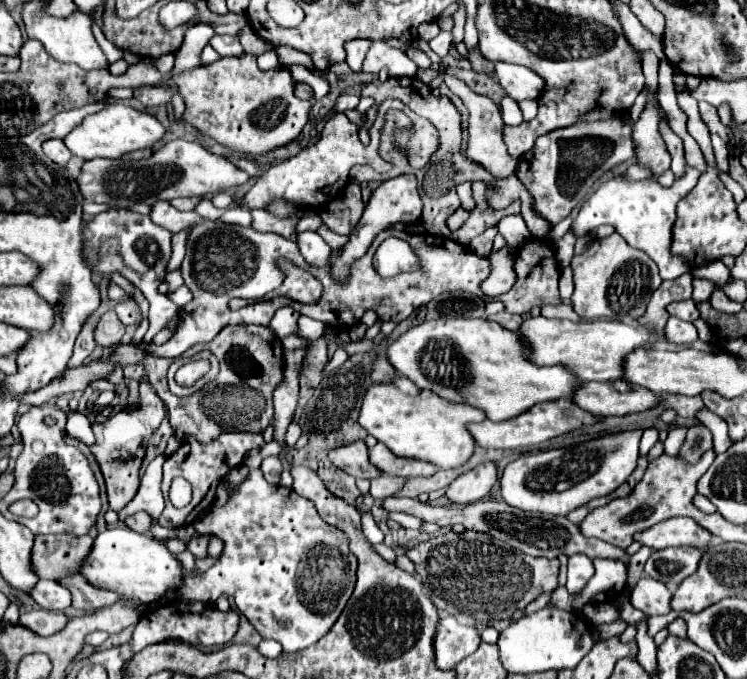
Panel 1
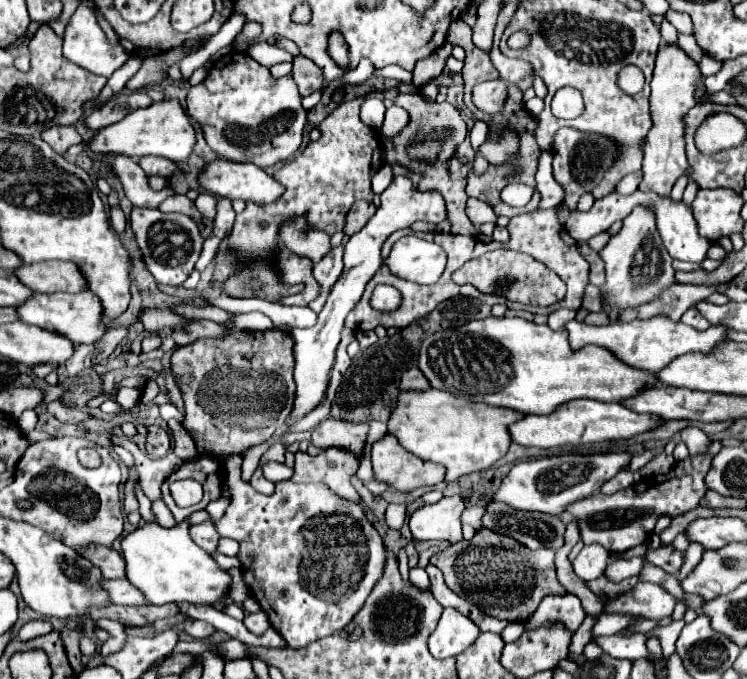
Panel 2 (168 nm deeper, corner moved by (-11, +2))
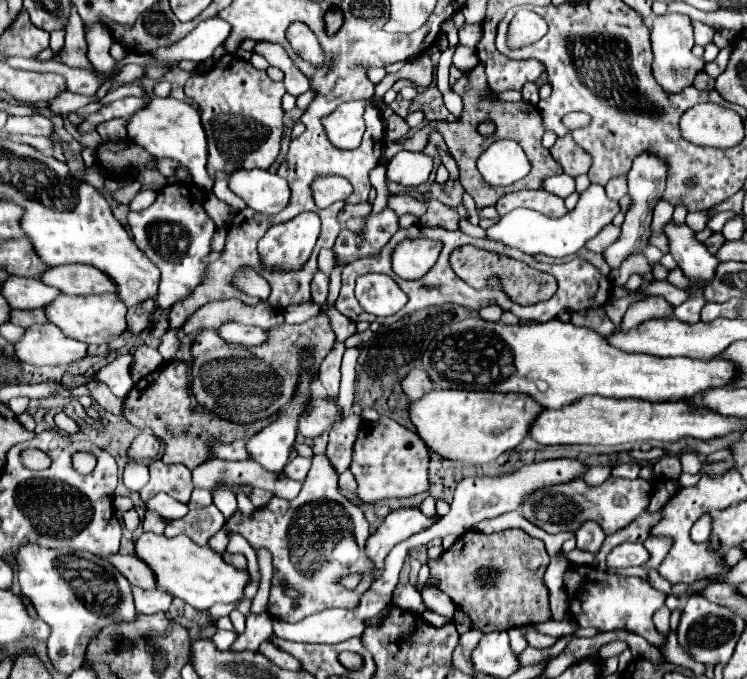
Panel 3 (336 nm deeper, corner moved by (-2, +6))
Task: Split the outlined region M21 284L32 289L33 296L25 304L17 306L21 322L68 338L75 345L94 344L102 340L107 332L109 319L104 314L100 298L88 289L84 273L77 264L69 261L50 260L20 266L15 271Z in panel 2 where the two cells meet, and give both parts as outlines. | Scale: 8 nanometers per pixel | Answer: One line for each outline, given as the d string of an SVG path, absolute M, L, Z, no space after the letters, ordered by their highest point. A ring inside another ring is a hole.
M50 260L20 266L15 271L21 284L35 293L79 293L89 291L88 281L77 264L69 261Z
M92 291L76 294L67 292L34 293L28 301L25 301L25 304L17 306L17 312L21 322L56 332L56 334L68 338L75 345L99 342L106 334L107 324L111 321L104 314L100 298Z

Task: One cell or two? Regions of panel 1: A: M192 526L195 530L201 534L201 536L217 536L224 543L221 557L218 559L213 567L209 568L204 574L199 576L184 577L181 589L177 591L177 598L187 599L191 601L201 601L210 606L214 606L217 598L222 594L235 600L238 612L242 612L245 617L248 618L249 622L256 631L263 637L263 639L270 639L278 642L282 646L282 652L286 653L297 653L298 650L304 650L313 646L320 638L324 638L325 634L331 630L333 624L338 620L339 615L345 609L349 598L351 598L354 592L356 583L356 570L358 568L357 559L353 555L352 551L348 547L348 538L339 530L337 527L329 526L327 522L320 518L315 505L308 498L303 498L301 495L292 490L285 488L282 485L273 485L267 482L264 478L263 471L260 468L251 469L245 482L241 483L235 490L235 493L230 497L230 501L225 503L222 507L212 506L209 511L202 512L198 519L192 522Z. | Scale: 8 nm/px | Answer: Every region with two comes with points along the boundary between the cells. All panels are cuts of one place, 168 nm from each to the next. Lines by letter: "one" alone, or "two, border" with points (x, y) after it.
A: one

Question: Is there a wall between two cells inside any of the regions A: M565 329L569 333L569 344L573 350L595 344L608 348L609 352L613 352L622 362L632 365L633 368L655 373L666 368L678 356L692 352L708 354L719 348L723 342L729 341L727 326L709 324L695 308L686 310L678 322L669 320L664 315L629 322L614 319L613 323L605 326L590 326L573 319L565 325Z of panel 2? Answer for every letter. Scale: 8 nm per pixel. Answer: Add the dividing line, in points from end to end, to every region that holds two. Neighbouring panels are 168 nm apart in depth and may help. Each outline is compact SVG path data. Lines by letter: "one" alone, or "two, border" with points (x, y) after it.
A: two, border (681, 322), (697, 329), (705, 329), (711, 325)

